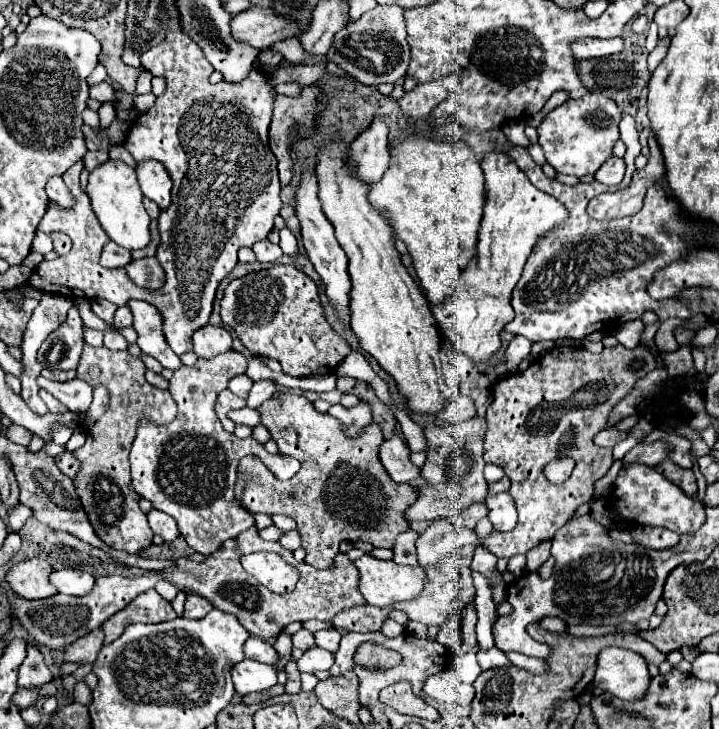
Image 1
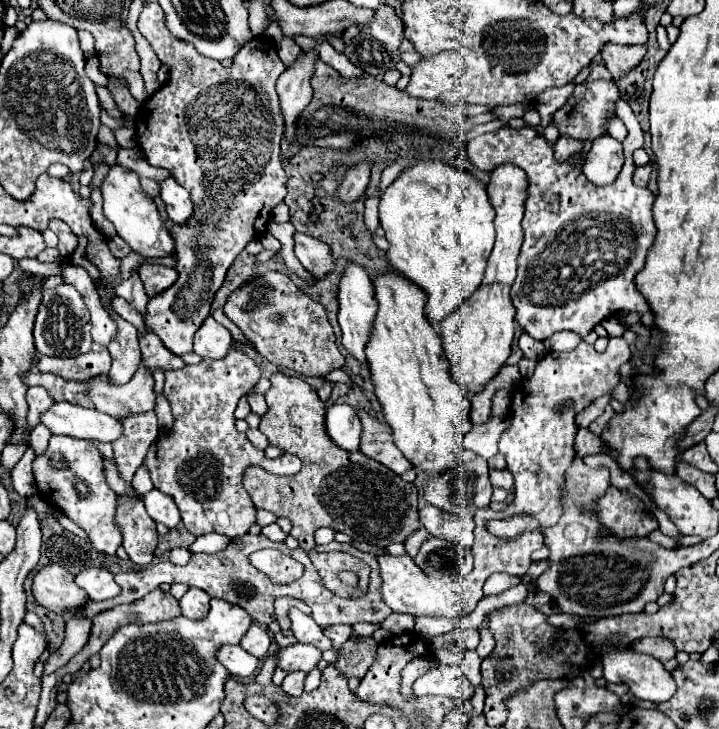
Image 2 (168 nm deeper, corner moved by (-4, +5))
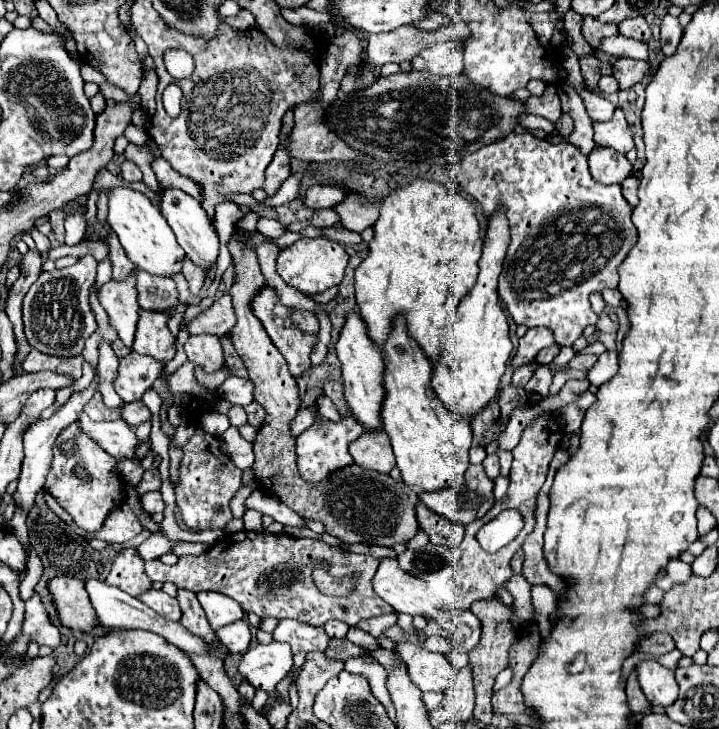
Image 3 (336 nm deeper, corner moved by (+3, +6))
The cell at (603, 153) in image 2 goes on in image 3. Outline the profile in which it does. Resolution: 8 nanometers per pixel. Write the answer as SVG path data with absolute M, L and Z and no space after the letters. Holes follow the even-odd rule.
M599 147L589 155L589 171L599 183L623 183L633 173L633 165L625 155L609 147Z

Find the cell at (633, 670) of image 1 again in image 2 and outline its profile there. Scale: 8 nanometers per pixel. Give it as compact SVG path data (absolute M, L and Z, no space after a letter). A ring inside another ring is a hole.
M632 646L616 648L616 650L608 652L608 654L604 654L600 658L600 662L602 662L602 668L604 668L604 680L606 682L614 682L614 684L626 684L634 698L650 700L650 702L658 704L658 702L670 700L672 694L676 692L676 684L674 684L670 672L662 666L662 662L658 662L650 654L636 652Z

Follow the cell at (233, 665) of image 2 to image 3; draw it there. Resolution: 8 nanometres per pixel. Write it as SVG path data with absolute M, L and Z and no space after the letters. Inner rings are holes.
M91 579L87 583L87 593L91 597L91 603L93 603L93 609L97 611L97 617L101 621L103 627L125 627L125 629L147 629L147 631L153 631L157 635L163 635L169 643L177 645L179 649L183 651L193 651L193 653L201 653L201 655L209 655L209 657L215 657L215 659L225 659L227 655L223 653L217 653L211 645L207 645L203 639L195 637L193 633L189 633L181 623L175 623L175 621L169 621L169 619L163 619L159 615L155 615L151 611L151 607L147 607L145 603L141 603L137 597L131 597L127 595L125 591L121 591L119 587L111 587L107 585L105 581L99 581L99 579Z

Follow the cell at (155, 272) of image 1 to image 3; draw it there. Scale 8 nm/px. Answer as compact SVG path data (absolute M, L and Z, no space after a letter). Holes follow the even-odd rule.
M137 271L137 299L145 311L171 311L177 305L177 287L173 279L163 279Z

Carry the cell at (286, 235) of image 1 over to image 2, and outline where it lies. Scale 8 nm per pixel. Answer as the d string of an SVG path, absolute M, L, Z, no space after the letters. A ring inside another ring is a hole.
M296 232L294 234L294 252L296 252L296 258L302 262L302 266L314 274L314 276L324 276L332 270L332 256L330 256L330 248L316 240L316 238L310 238L306 234L300 234Z

